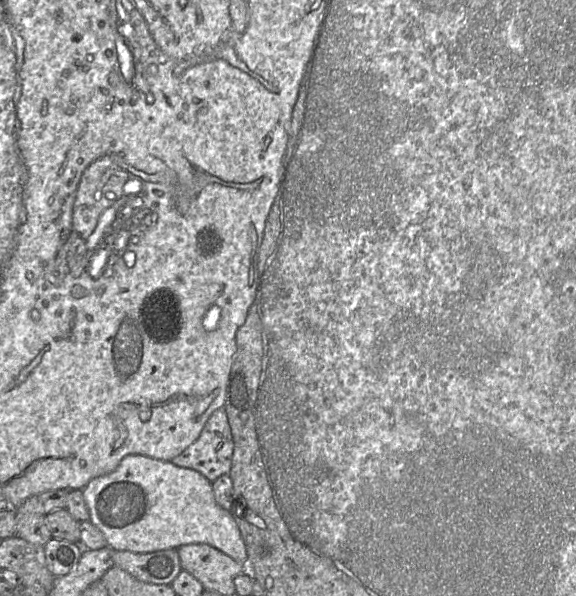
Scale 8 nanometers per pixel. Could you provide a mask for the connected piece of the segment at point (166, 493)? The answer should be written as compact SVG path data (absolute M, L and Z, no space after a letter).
M131 454L124 457L119 465L116 467L116 469L113 470L111 473L91 479L82 490L82 492L86 505L89 509L91 523L100 529L100 531L104 534L107 540L108 546L111 547L113 550L128 550L138 553L147 553L164 549L178 549L182 545L191 543L203 543L211 545L212 547L225 553L238 563L244 565L245 571L247 569L248 555L246 547L243 542L240 530L231 512L219 506L214 496L212 482L210 482L195 469L180 467L173 464L171 461L159 460L140 454Z

